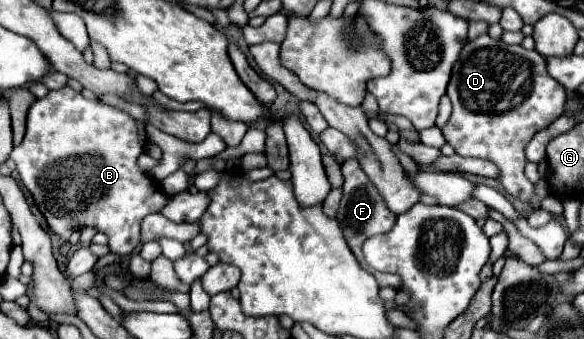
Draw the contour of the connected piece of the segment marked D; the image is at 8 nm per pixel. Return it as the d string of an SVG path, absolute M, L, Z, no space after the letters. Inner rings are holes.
M478 36L464 44L448 84L452 116L442 128L456 154L494 162L502 176L500 182L512 196L530 202L534 184L524 176L524 148L532 136L548 128L564 114L566 90L548 74L546 60L536 50L508 46L490 36Z

